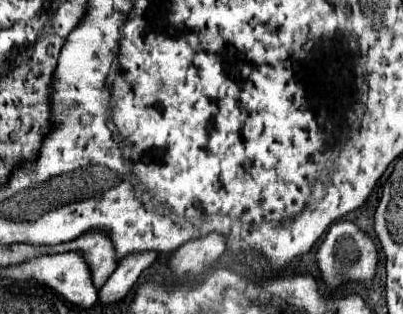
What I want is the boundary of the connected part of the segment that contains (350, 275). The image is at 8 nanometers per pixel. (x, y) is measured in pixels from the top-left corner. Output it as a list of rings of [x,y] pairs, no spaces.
[[[353,221],[333,223],[331,229],[327,231],[321,247],[317,249],[319,269],[323,273],[323,279],[325,279],[327,287],[331,287],[333,291],[347,289],[353,281],[371,279],[375,275],[377,261],[379,261],[379,253],[377,253],[375,241],[365,231],[361,231]]]

